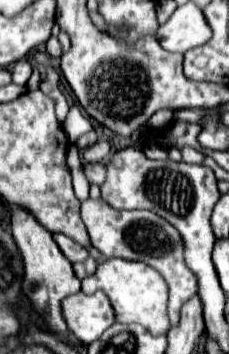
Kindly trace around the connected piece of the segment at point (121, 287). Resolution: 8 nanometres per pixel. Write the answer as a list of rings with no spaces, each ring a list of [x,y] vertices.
[[[105,259],[103,263],[97,265],[93,275],[87,275],[81,281],[81,291],[85,295],[103,291],[115,309],[117,323],[139,323],[147,327],[151,333],[159,333],[159,335],[165,335],[171,327],[167,317],[167,283],[147,263],[129,261],[129,259]]]

